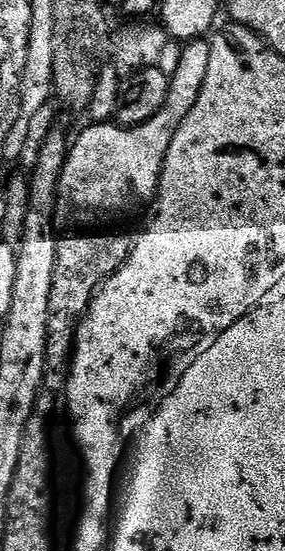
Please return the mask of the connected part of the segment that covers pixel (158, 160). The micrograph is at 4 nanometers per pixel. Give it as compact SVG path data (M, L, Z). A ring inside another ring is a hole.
M192 40L183 46L181 64L169 77L171 87L161 112L140 126L120 126L108 122L87 124L70 143L65 168L59 181L57 210L73 221L82 218L111 218L114 214L131 214L142 206L150 207L159 192L159 177L163 175L165 156L177 128L193 112L205 75L209 73L210 41Z

